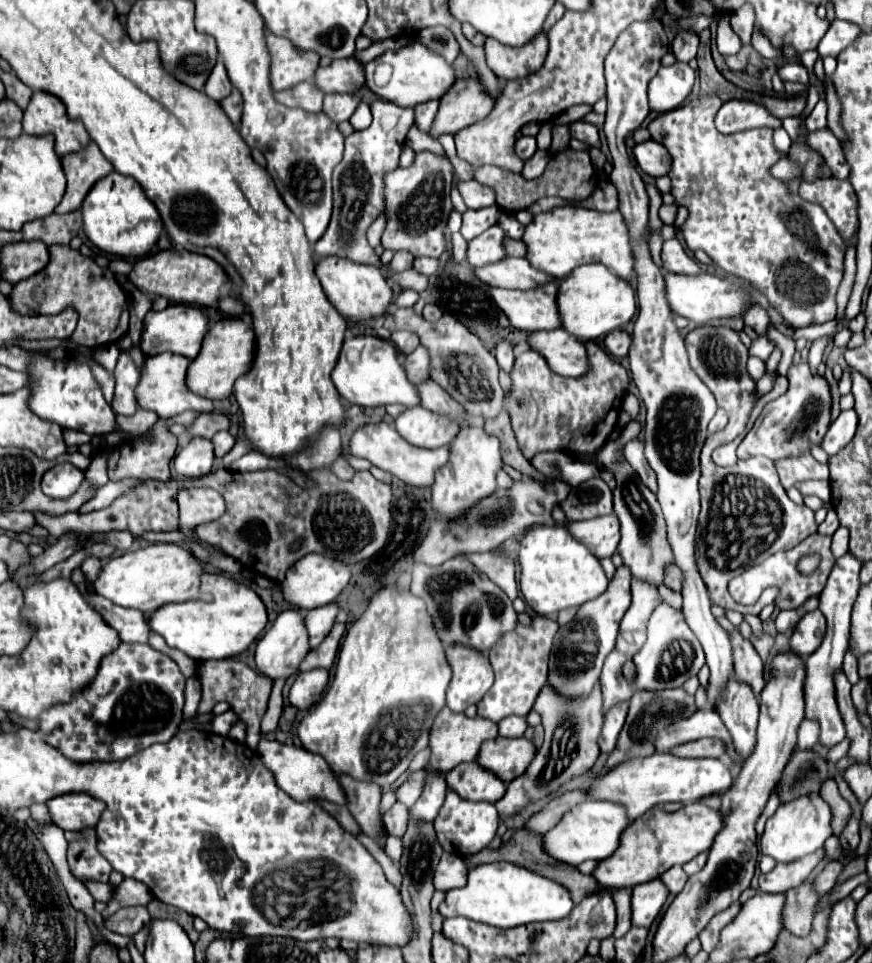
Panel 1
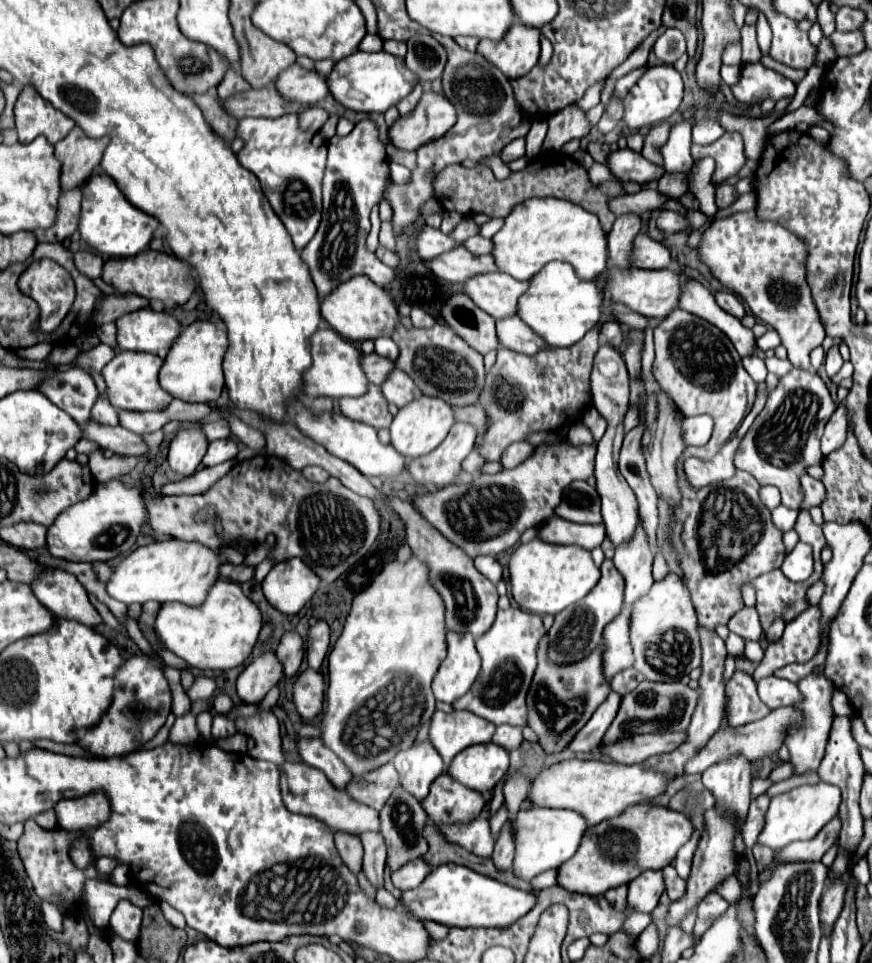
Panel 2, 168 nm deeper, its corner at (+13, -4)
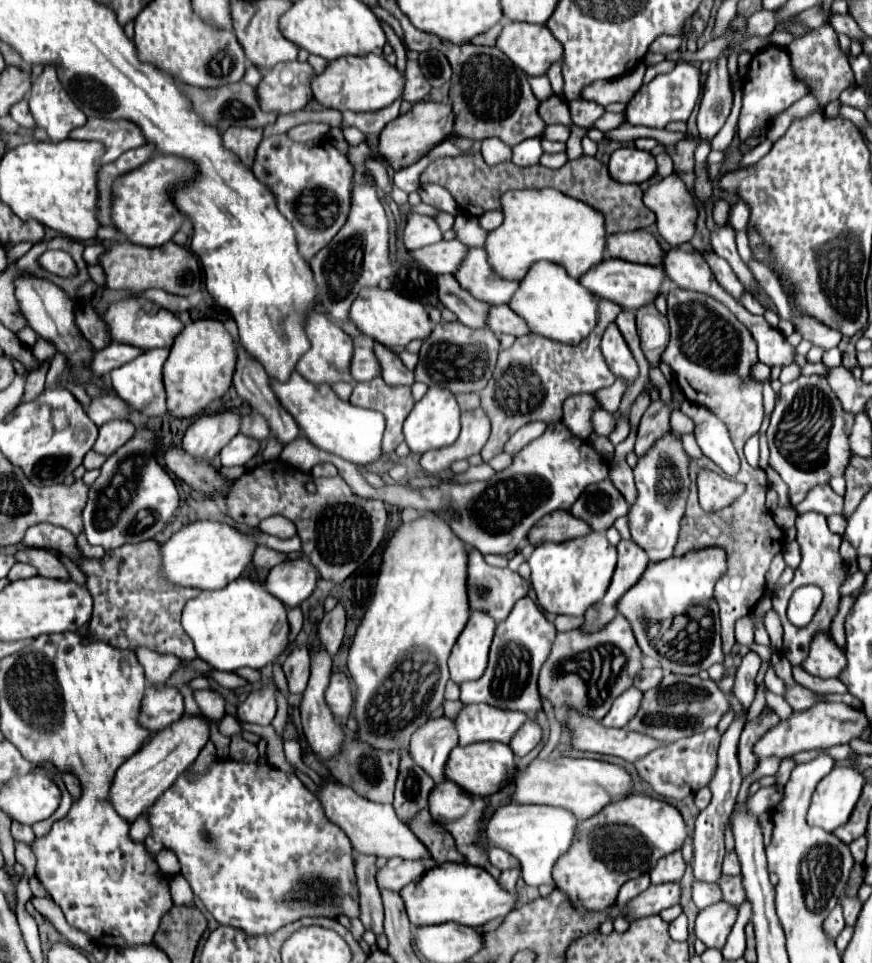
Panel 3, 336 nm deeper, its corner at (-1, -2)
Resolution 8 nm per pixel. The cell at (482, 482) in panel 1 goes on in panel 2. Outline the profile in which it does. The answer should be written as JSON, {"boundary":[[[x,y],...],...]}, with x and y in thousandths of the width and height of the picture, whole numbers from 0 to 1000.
{"boundary":[[[523,438],[509,459],[493,471],[475,476],[468,482],[468,490],[477,503],[491,509],[505,509],[509,505],[525,503],[532,476],[544,467],[546,447],[539,440]]]}

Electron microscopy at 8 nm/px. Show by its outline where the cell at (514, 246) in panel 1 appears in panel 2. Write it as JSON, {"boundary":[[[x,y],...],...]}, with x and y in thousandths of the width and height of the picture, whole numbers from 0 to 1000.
{"boundary":[[[541,245],[534,249],[534,258],[541,262],[541,264],[562,264],[564,262],[564,249],[562,247],[555,247],[555,245]]]}

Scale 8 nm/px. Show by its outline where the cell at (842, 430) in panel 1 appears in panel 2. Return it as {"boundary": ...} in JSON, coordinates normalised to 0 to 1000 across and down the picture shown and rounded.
{"boundary":[[[961,422],[954,434],[947,440],[945,453],[943,453],[943,471],[952,471],[959,465],[966,463],[970,455],[970,444],[972,444],[972,426],[968,422]]]}

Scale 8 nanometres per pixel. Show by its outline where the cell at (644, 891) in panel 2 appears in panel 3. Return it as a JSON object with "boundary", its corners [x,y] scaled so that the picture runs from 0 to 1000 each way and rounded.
{"boundary":[[[778,883],[778,885],[771,885],[768,889],[761,889],[759,893],[755,893],[750,903],[745,906],[745,912],[748,912],[748,918],[780,914],[784,903],[787,903],[787,895],[782,893],[782,885]]]}

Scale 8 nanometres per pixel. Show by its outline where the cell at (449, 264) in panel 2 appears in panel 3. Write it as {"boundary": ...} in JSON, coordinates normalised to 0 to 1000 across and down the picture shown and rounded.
{"boundary":[[[505,249],[502,253],[470,260],[468,266],[498,285],[521,285],[534,266],[534,255],[525,249]]]}

